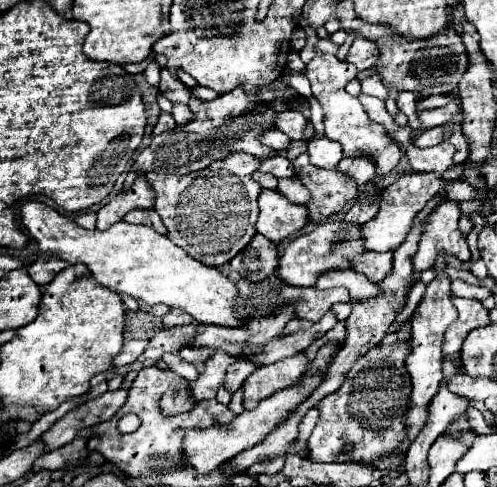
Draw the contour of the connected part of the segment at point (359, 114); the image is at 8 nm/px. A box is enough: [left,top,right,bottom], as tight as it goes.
[305,53,401,177]

